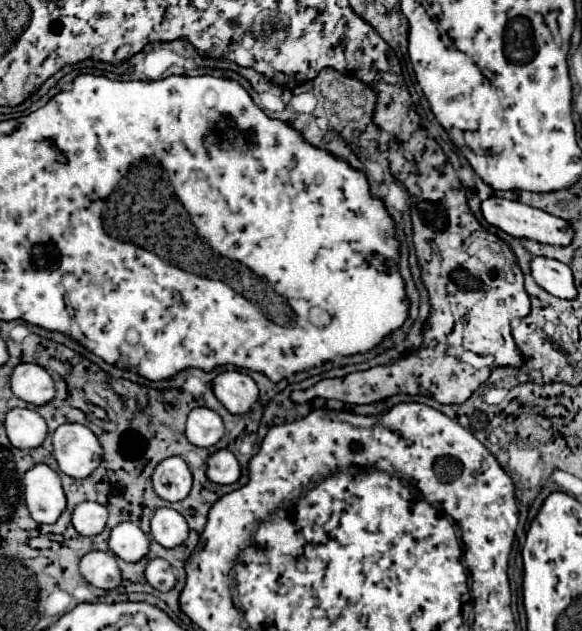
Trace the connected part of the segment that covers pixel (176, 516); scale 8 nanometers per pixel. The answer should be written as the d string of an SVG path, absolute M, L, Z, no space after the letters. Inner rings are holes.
M170 507L156 509L156 513L150 521L150 529L152 529L154 541L160 543L162 547L176 547L176 545L184 543L188 537L186 519Z

